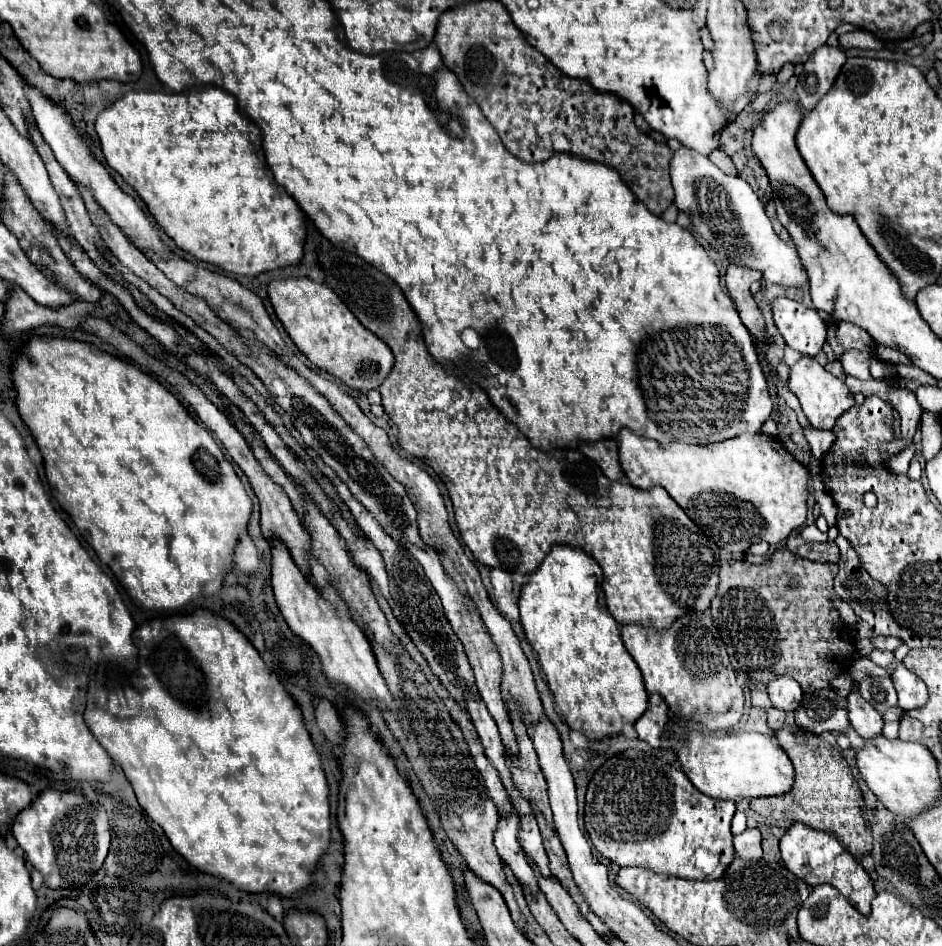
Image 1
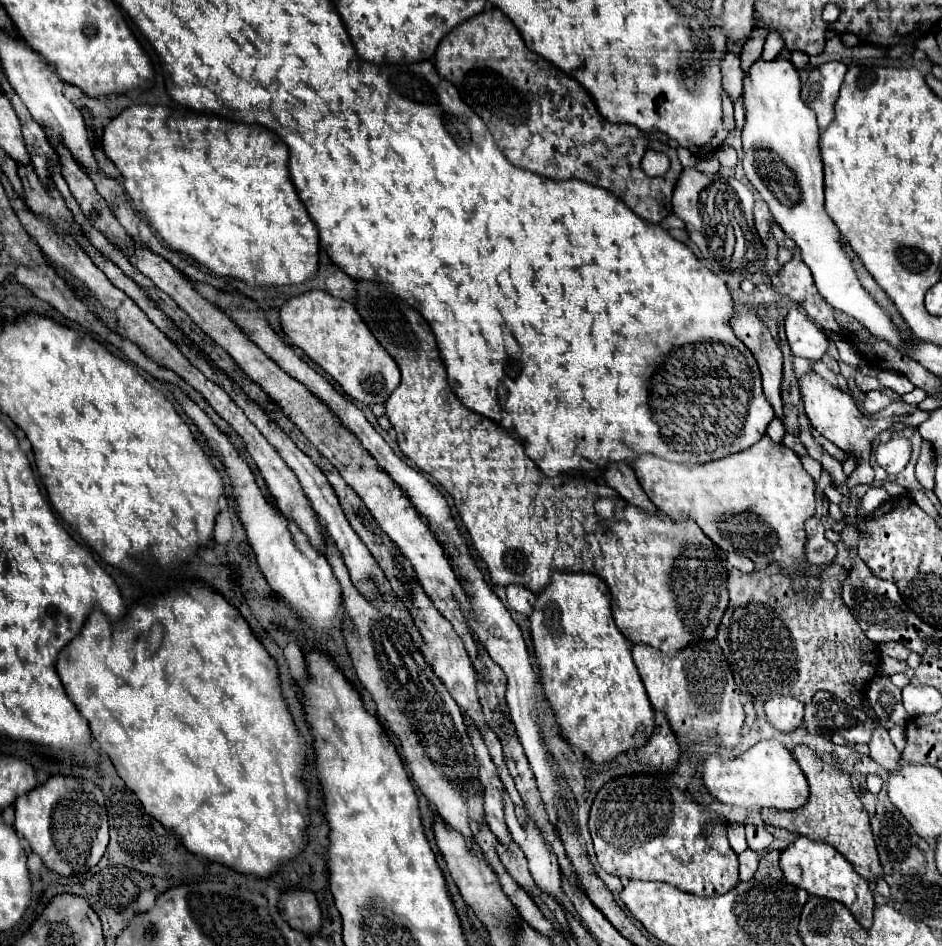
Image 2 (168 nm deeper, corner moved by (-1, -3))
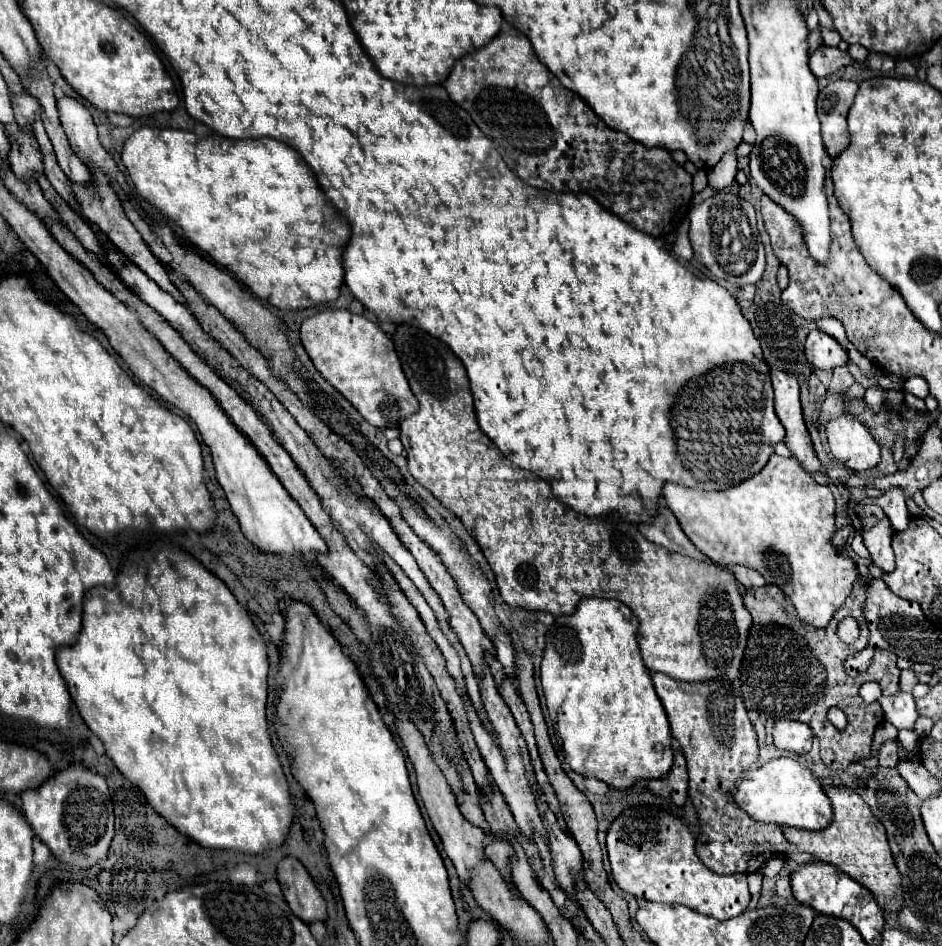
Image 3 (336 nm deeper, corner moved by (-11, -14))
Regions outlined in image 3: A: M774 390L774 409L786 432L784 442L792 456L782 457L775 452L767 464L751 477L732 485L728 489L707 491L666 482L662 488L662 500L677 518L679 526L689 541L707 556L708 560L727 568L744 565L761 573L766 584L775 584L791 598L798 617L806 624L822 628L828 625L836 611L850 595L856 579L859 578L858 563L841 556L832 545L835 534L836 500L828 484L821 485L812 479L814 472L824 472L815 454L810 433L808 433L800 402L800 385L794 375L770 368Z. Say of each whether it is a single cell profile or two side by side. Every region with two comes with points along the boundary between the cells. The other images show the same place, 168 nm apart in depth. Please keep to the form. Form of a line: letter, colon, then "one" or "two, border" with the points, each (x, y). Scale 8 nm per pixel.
A: two, border (791, 457), (794, 457), (810, 474)

